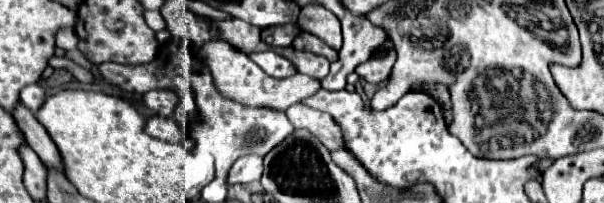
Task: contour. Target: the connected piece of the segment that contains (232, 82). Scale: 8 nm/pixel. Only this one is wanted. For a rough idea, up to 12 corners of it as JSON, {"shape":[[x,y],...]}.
{"shape":[[209,41],[199,57],[217,89],[245,105],[287,109],[321,89],[267,75],[245,53]]}

